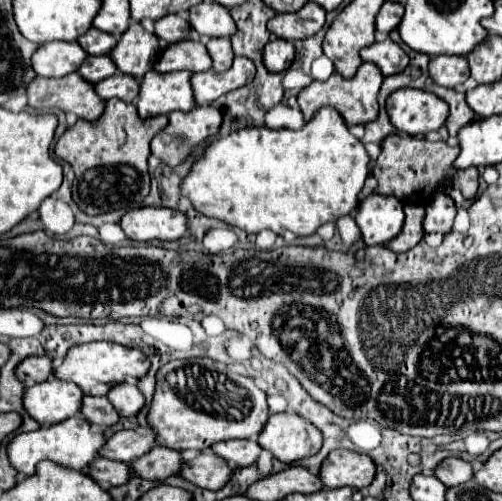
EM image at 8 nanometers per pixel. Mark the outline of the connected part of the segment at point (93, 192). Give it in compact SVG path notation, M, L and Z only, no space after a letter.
M115 98L107 102L101 118L93 122L77 120L75 126L67 128L55 144L55 154L73 166L73 202L89 216L141 204L151 190L147 168L151 156L149 142L167 126L167 122L167 116L143 120L139 118L135 104Z

